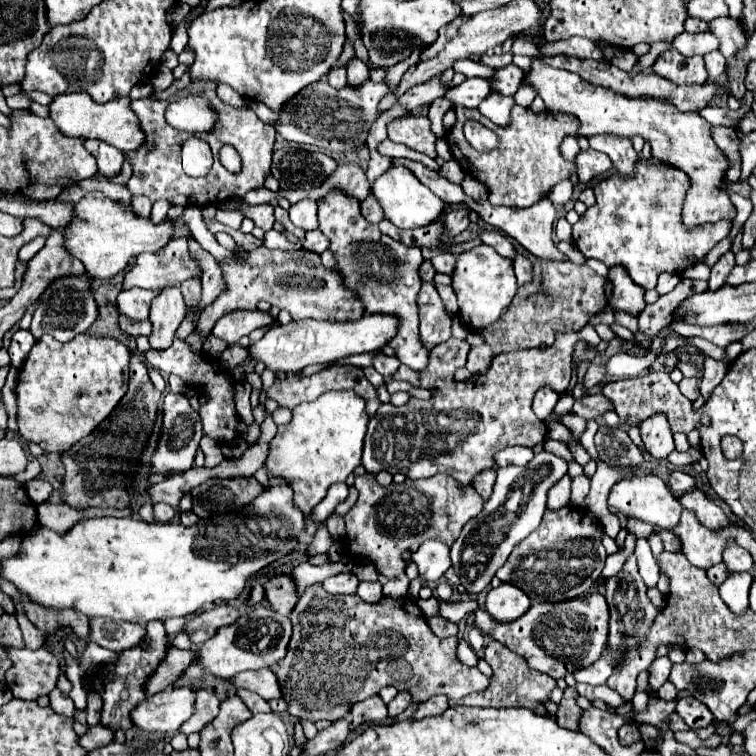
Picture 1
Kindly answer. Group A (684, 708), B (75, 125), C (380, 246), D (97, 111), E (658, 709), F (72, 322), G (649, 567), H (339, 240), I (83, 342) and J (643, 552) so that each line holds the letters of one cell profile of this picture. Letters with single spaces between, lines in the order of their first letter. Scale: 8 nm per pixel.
A
B D
C H
E
F
G J
I

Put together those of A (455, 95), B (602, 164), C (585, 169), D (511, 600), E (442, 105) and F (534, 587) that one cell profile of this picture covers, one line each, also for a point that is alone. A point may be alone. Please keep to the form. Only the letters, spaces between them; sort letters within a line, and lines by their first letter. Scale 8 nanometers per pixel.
A
B C
D
E
F

